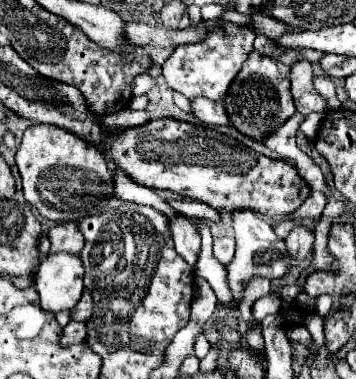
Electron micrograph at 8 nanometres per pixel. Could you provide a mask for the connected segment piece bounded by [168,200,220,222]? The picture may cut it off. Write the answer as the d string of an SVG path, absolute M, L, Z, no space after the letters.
M168 200L174 204L176 210L180 210L186 216L198 218L198 220L210 220L210 222L220 222L220 214L218 210L210 208L208 204L202 202L194 202L194 200Z

